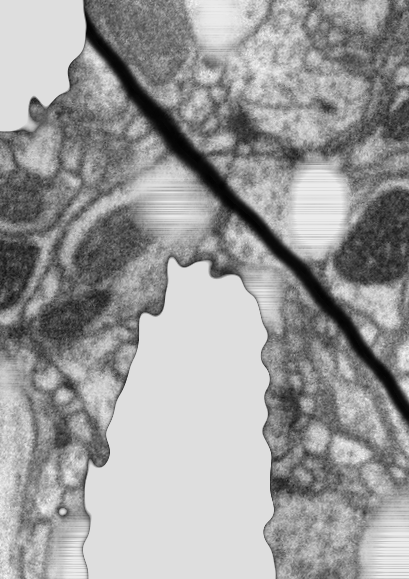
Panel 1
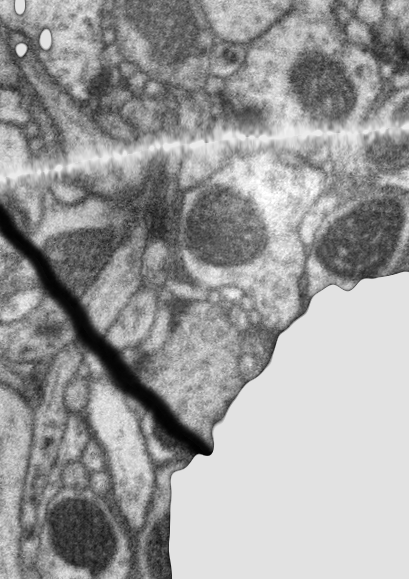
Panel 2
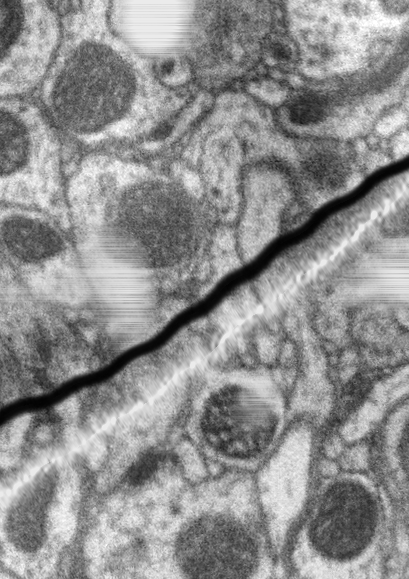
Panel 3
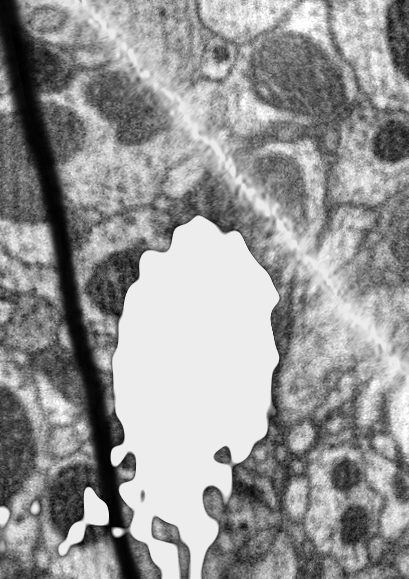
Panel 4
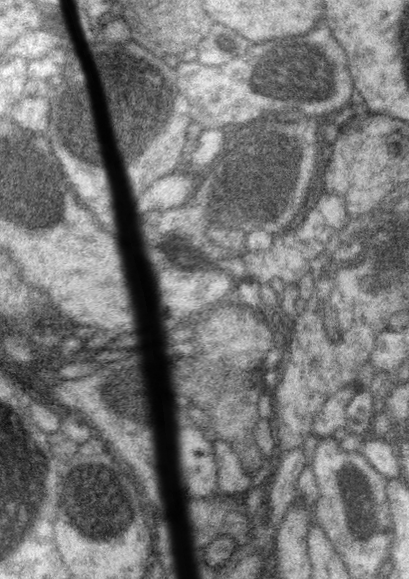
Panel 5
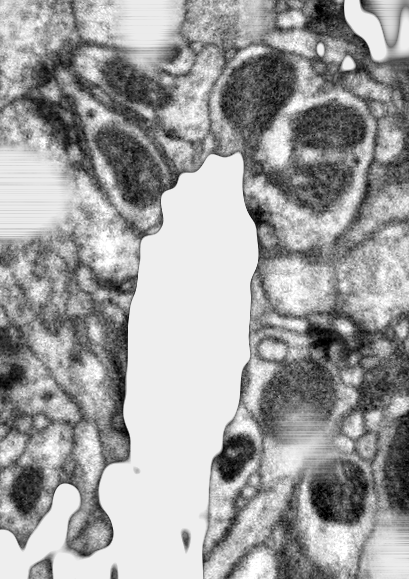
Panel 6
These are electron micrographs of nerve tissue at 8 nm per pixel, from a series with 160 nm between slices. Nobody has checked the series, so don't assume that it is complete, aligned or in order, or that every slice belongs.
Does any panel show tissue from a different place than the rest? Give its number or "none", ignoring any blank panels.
none

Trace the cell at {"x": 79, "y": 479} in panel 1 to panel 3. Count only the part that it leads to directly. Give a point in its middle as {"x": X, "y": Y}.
{"x": 385, "y": 391}

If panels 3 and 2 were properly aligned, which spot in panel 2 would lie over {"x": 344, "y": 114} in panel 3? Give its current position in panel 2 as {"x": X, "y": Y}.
{"x": 58, "y": 102}

